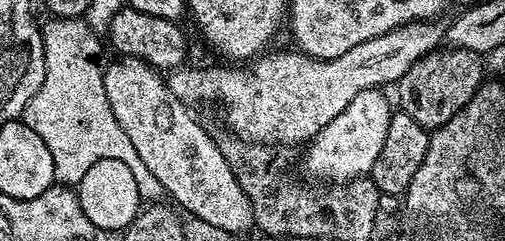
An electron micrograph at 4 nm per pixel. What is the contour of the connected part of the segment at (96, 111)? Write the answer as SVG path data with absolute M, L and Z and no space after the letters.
M52 17L48 21L40 27L44 45L44 81L22 110L20 119L30 126L32 133L37 133L44 145L48 145L55 180L62 185L77 185L96 161L124 161L124 165L132 169L132 177L136 177L143 200L161 200L164 192L160 181L148 173L148 165L140 161L136 149L132 149L132 141L128 141L128 133L120 129L108 105L102 77L104 67L101 62L98 64L98 54L102 51L99 36L91 30L85 18Z

